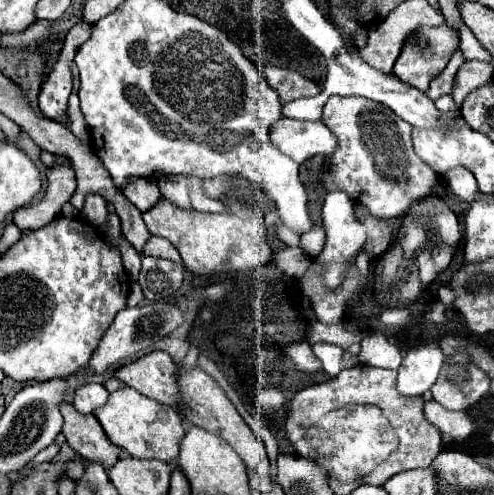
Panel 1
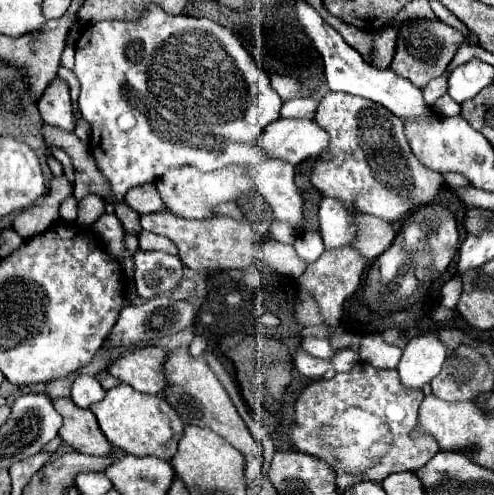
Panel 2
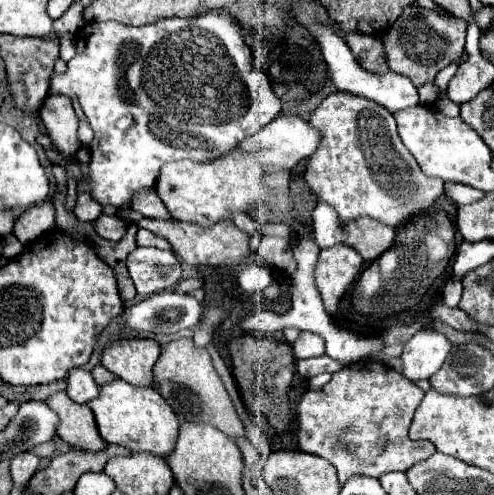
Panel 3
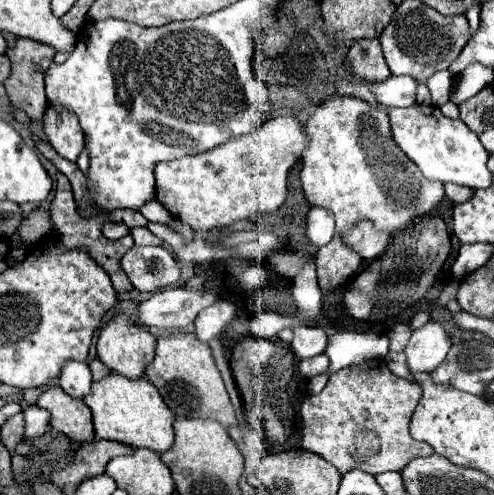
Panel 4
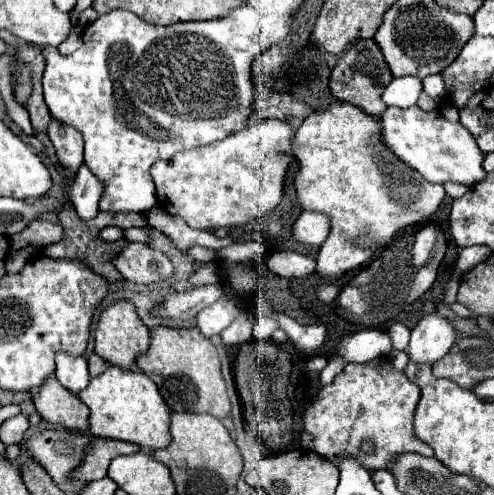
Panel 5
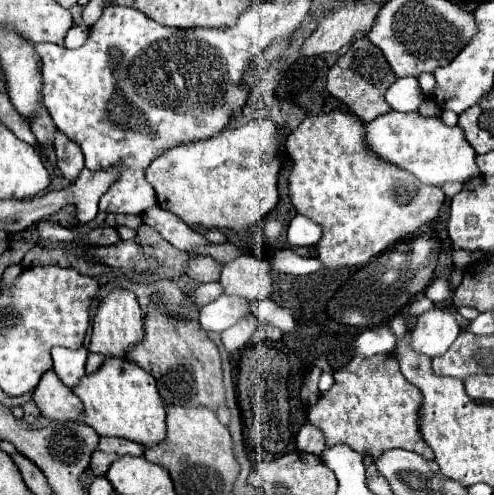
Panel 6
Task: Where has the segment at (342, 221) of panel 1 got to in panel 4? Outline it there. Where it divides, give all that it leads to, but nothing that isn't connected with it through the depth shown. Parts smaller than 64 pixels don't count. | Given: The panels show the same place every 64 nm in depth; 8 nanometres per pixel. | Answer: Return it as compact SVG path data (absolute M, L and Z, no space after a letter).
M310 208L306 214L306 238L314 246L324 246L334 236L334 214L324 208Z

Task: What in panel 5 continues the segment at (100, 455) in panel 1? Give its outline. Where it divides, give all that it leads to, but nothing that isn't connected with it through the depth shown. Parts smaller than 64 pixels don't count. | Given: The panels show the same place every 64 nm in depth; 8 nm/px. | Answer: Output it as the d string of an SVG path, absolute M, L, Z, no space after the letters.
M54 376L44 380L40 390L34 392L32 400L38 414L50 424L62 424L70 430L88 430L88 406L60 386Z

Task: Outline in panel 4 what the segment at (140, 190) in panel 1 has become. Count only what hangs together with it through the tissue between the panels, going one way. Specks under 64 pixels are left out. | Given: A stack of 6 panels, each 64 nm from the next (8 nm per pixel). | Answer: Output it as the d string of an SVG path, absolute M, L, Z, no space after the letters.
M150 200L148 204L144 204L144 206L140 208L140 212L142 212L142 216L146 216L146 220L150 220L150 222L160 222L160 224L166 224L166 222L172 218L170 212L164 210L164 206L162 206L158 200Z

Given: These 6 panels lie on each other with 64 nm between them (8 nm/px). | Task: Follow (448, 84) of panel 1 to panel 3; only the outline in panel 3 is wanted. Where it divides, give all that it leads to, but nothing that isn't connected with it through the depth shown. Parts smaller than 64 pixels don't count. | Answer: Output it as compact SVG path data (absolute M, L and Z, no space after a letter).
M432 82L418 86L418 96L422 104L434 104L436 102L436 86Z

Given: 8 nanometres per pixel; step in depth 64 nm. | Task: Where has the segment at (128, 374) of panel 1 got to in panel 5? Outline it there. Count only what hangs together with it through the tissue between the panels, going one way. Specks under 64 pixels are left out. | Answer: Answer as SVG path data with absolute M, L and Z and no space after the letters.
M118 300L118 302L110 304L106 310L102 310L100 320L96 324L96 332L94 332L94 352L100 358L104 358L110 364L118 364L120 368L130 370L136 366L138 354L148 350L148 342L150 342L150 330L138 318L136 306L132 302Z

